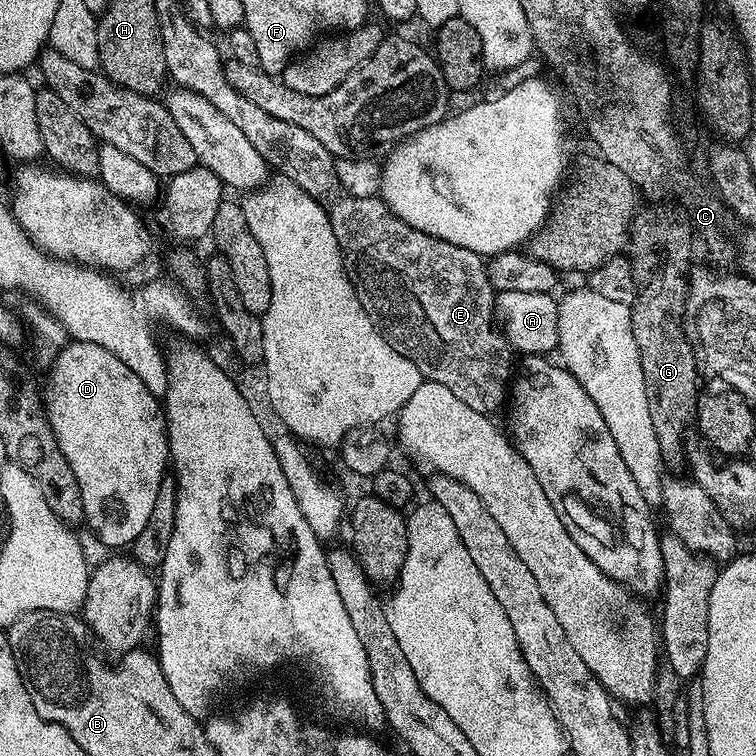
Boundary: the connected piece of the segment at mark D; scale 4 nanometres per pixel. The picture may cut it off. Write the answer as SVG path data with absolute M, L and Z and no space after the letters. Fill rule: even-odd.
M72 340L64 345L59 352L55 353L52 369L48 372L48 385L43 385L42 399L44 401L44 410L48 413L48 421L54 430L54 438L66 454L66 462L70 462L70 470L74 470L74 478L78 478L78 490L82 490L82 506L84 507L84 524L92 527L92 532L105 544L108 550L127 549L142 534L146 527L146 522L150 522L150 510L154 510L154 498L158 498L160 483L166 478L166 469L170 464L168 455L168 430L164 422L164 409L157 393L150 391L146 382L126 366L122 356L115 356L110 350L106 350L101 344L94 342L82 342L81 340Z

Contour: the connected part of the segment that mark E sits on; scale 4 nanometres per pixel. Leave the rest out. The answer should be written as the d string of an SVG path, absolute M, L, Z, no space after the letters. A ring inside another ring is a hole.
M372 194L372 196L344 196L341 200L334 201L333 204L330 204L328 220L332 223L334 238L338 238L340 257L344 259L344 269L348 271L350 282L358 294L358 302L362 302L362 310L366 310L370 322L380 331L382 338L386 342L390 342L390 346L394 346L394 350L398 350L398 354L410 358L410 362L414 362L414 366L418 366L418 370L424 380L433 380L442 386L446 386L446 390L452 391L461 402L466 402L466 406L470 406L470 410L478 410L485 414L496 414L496 411L503 404L505 407L506 397L510 392L510 381L514 376L514 364L512 368L514 350L510 347L508 340L498 327L496 318L496 298L498 293L492 287L488 277L488 265L485 257L474 254L474 250L466 250L462 246L454 246L454 242L446 242L442 238L434 238L422 230L414 230L414 226L402 222L402 218L398 218L390 211L388 205L376 194Z

